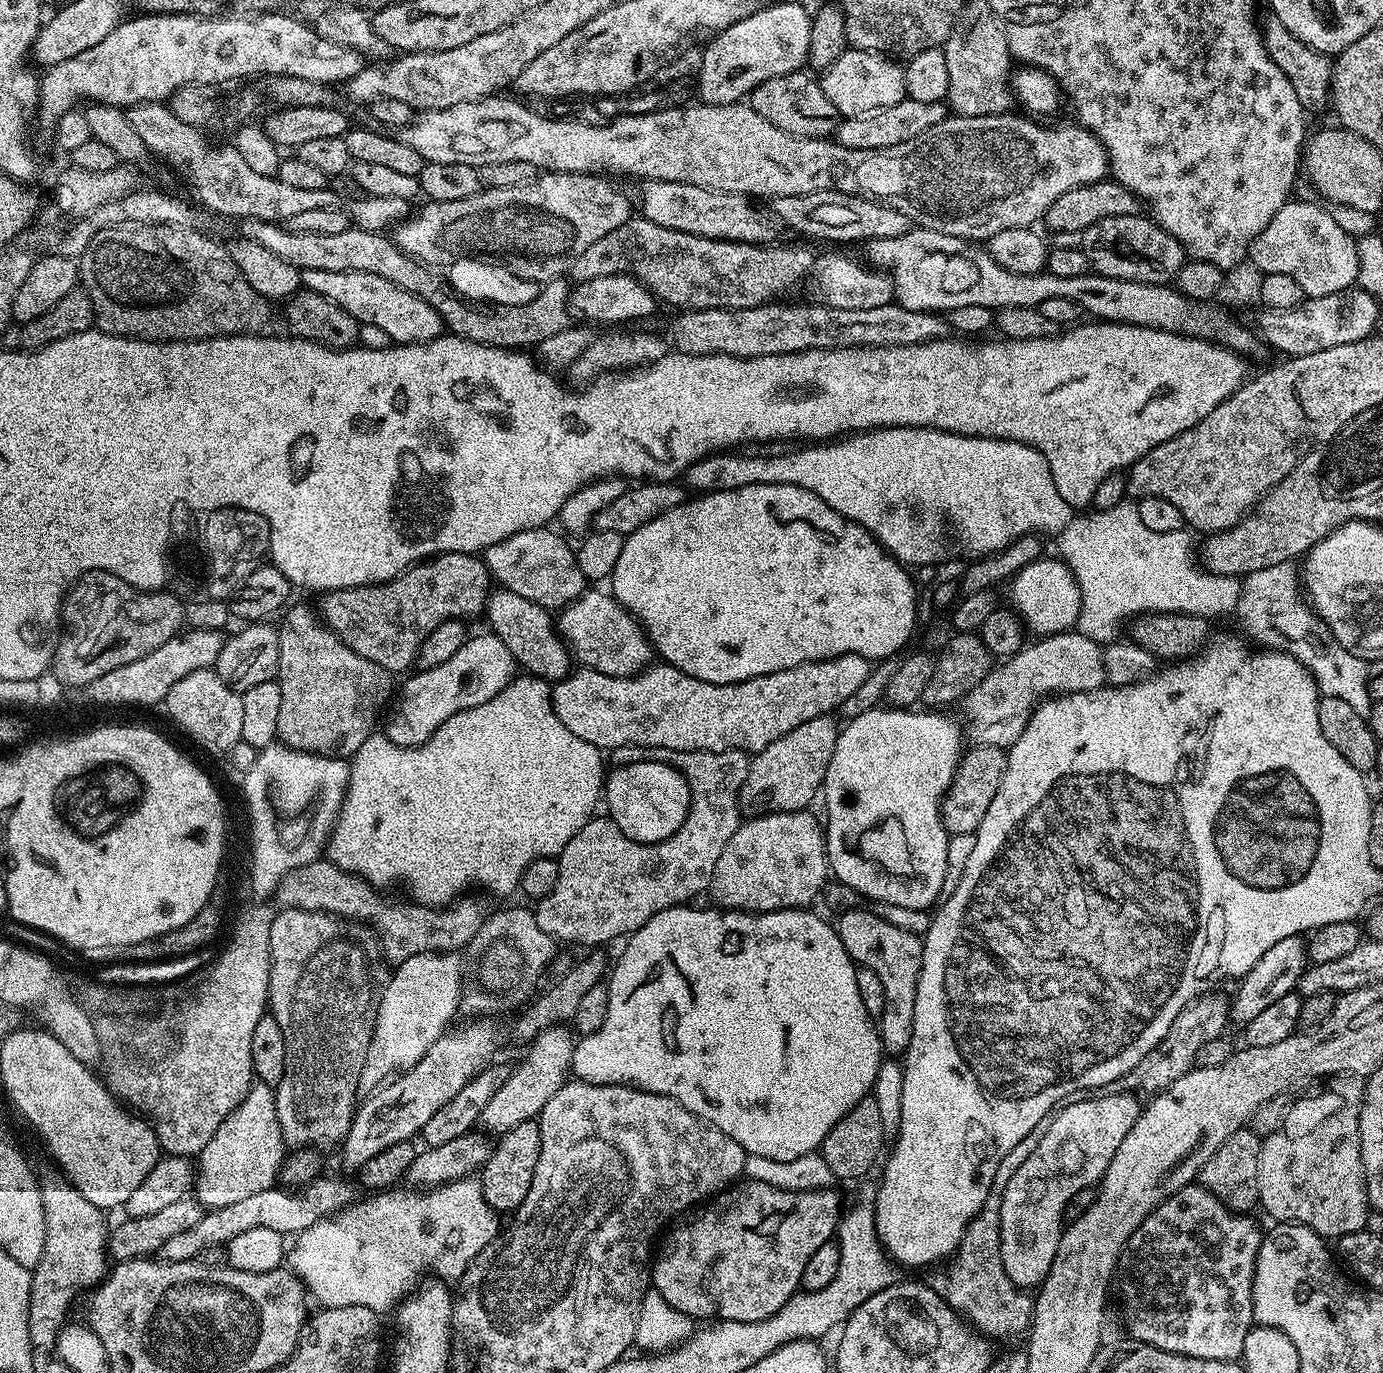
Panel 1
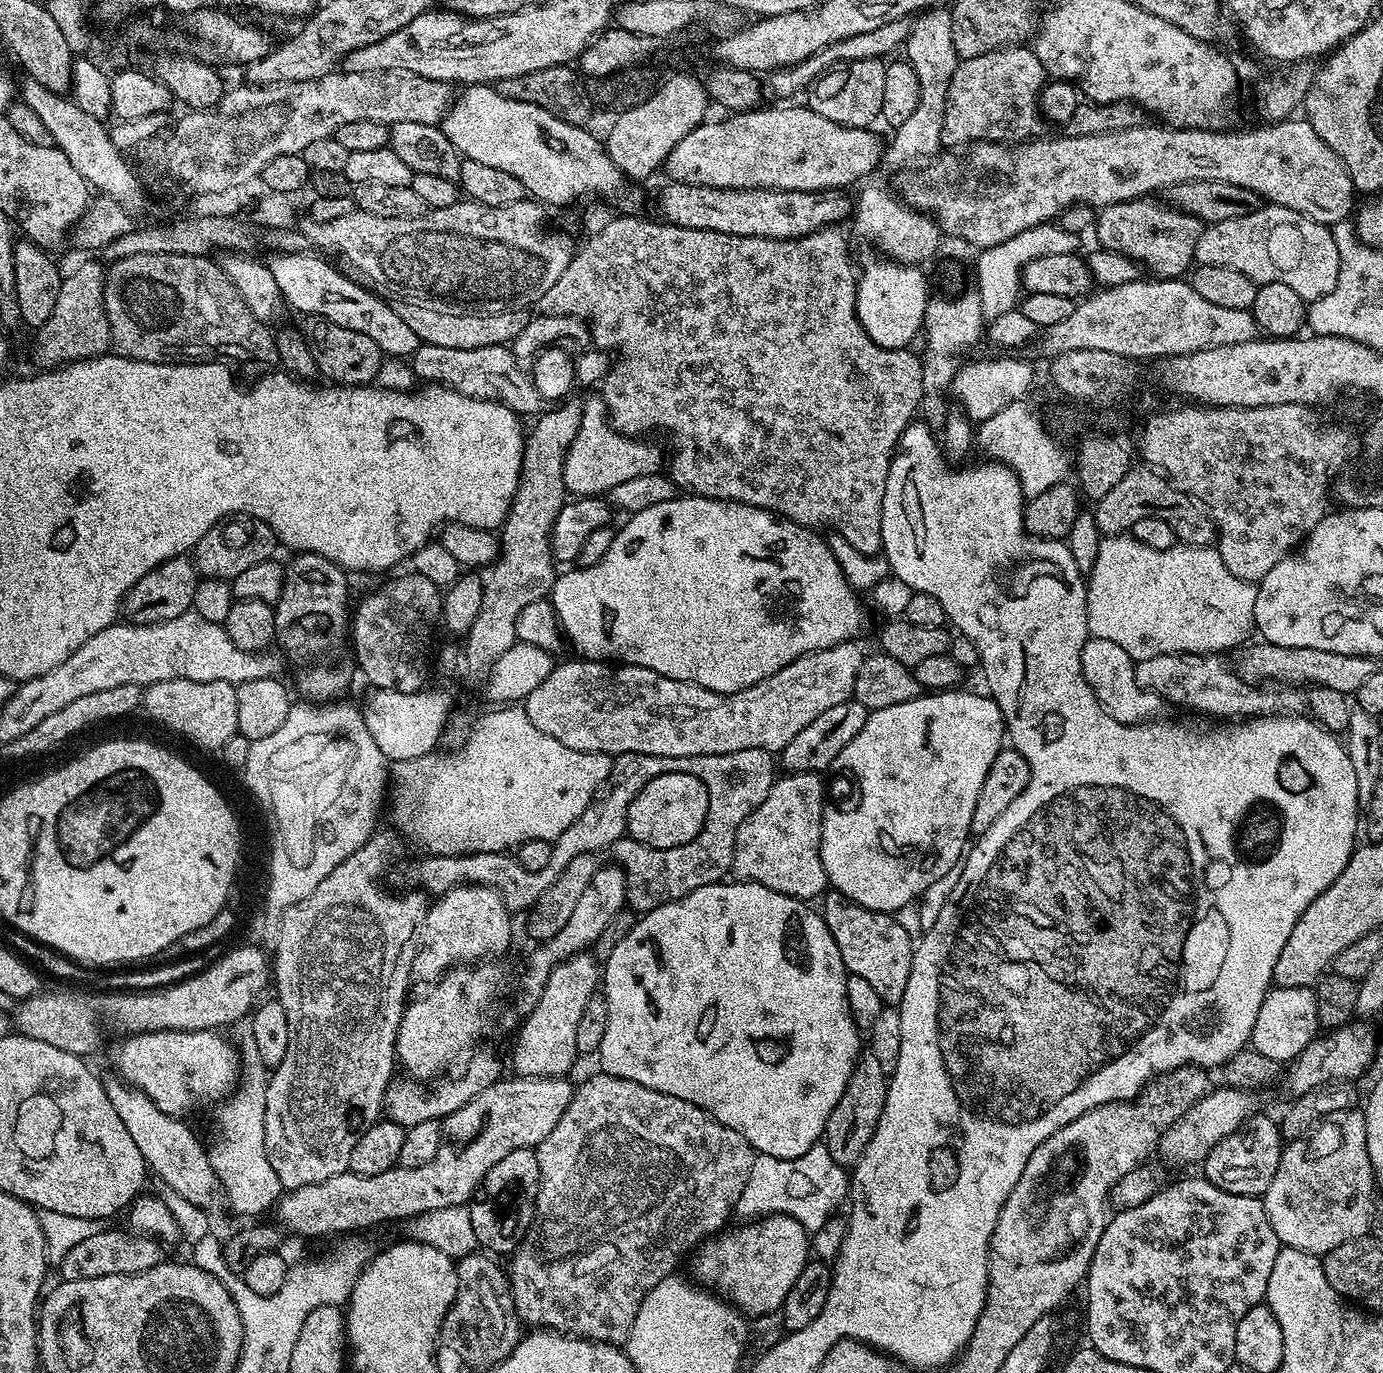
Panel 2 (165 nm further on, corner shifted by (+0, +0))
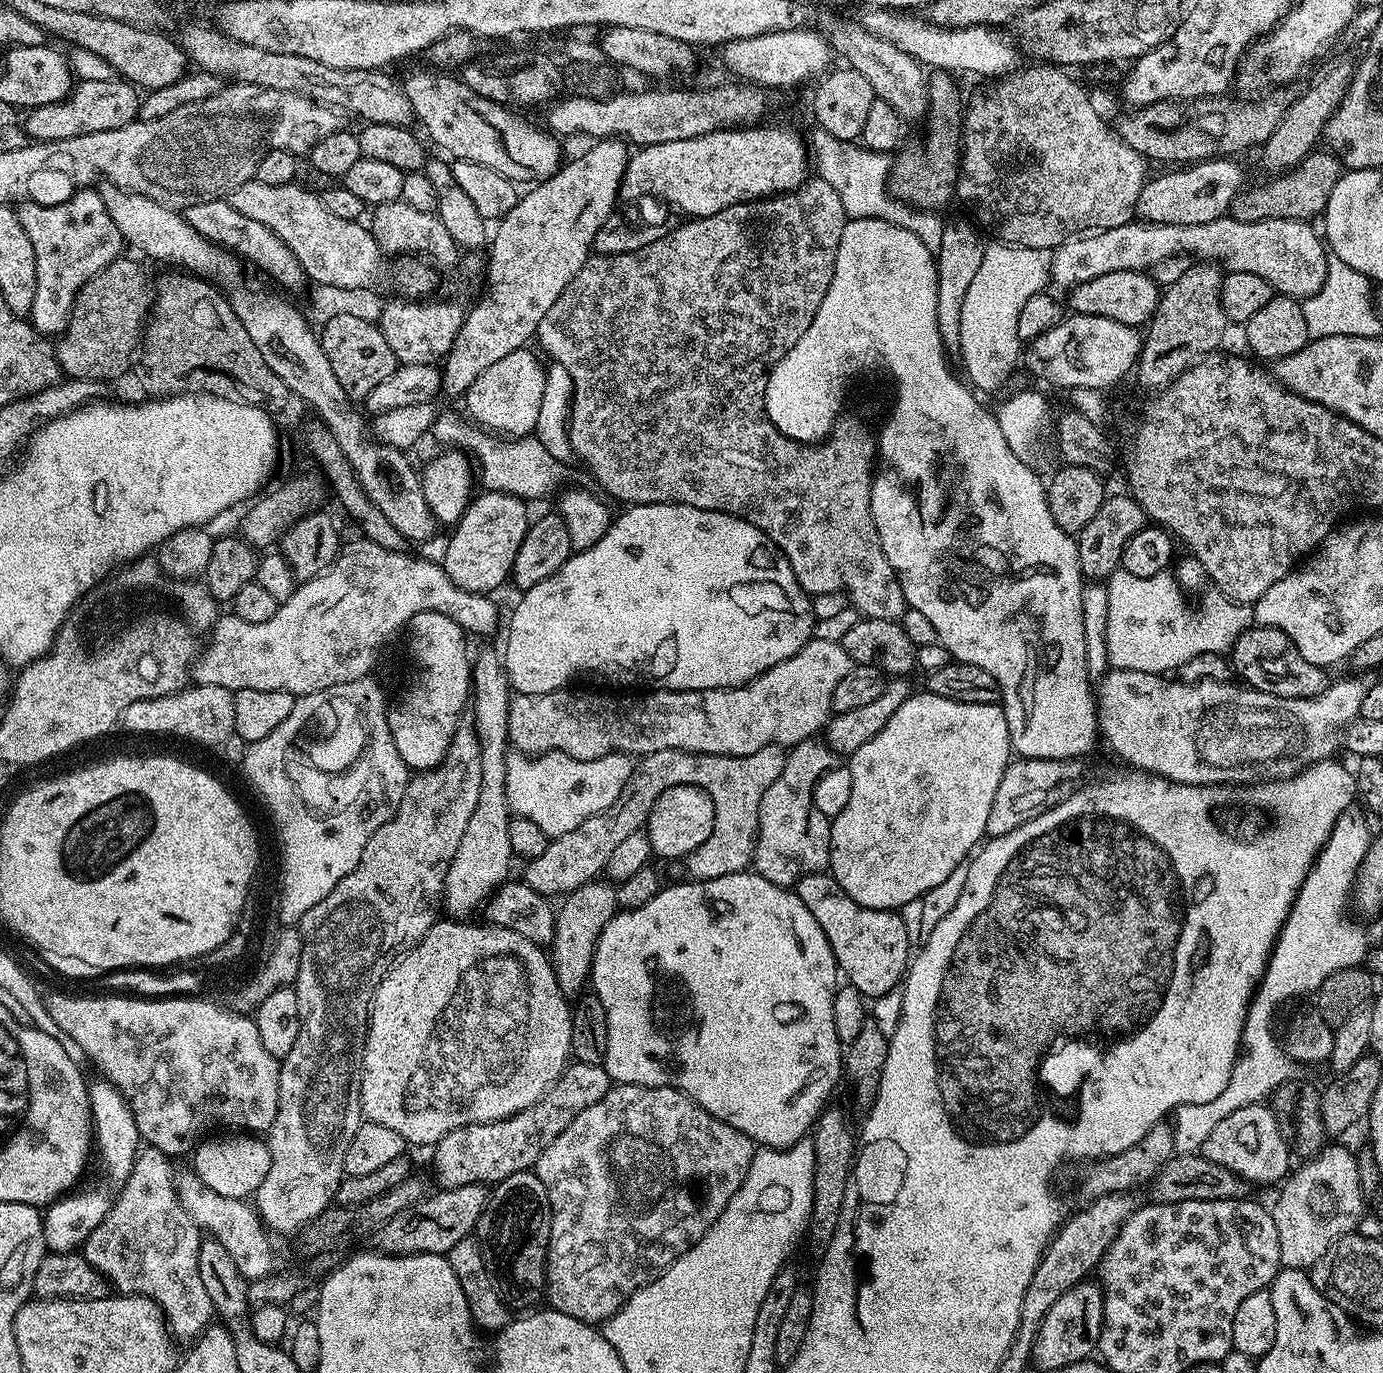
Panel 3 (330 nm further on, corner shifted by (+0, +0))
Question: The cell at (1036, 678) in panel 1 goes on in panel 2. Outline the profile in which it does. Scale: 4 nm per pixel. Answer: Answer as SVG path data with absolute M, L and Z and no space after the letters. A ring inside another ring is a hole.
M1089 638L1082 646L1081 666L1086 682L1112 720L1123 724L1142 724L1161 715L1162 701L1158 694L1150 694L1138 686L1136 661L1126 654L1126 650L1122 650L1122 646L1118 646L1118 642L1110 642L1107 638Z

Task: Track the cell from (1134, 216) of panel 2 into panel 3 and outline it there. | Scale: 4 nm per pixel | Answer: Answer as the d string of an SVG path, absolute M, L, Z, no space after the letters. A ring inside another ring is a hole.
M1209 158L1205 160L1198 160L1196 163L1189 163L1187 166L1176 166L1171 170L1173 172L1164 172L1161 176L1153 175L1151 178L1145 179L1142 190L1138 194L1138 202L1134 209L1135 215L1139 217L1141 221L1150 223L1150 224L1205 224L1206 222L1214 222L1215 220L1220 219L1222 216L1228 215L1228 207L1230 202L1234 198L1234 194L1239 192L1242 185L1245 183L1244 172L1240 169L1240 164L1236 158Z

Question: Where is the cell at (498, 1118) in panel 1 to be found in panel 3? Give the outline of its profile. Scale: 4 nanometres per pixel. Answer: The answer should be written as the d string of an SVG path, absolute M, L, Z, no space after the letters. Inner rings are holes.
M604 878L578 886L559 901L550 959L558 986L566 994L580 994L585 991L592 974L592 959L600 931L604 929L606 922L610 922L610 918L616 916L617 911L616 884Z

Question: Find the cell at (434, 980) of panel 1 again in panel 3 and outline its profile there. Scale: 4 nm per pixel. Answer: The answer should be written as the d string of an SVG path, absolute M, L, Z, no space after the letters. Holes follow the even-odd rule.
M484 652L475 657L472 666L472 690L470 693L471 723L476 730L476 737L482 750L481 793L474 806L469 825L462 832L454 858L444 883L443 905L451 917L464 918L487 896L507 881L510 862L513 861L510 850L509 822L511 808L506 798L506 762L510 755L508 743L508 704L512 701L508 674L504 671L501 657L492 652Z

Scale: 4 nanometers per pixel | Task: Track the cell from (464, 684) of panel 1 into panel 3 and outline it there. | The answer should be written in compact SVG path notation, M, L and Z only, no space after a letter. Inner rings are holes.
M633 504L623 509L624 513L617 515L612 521L610 530L606 530L606 534L602 534L599 542L594 542L594 546L590 546L590 550L582 550L581 552L573 552L568 557L568 561L564 563L560 569L554 574L550 574L550 578L546 578L542 582L538 582L538 586L534 586L529 592L523 593L516 604L516 609L512 612L512 617L507 617L506 628L508 624L508 637L504 640L504 652L502 651L502 663L504 671L508 674L508 682L511 691L516 694L550 694L557 692L560 688L568 688L571 680L575 676L597 676L598 679L608 679L612 684L621 684L621 689L632 690L639 680L645 680L648 686L656 690L665 692L689 692L690 690L714 690L715 688L737 688L743 684L749 684L754 678L758 678L766 670L770 670L774 666L778 666L778 662L786 662L786 658L790 658L794 654L798 654L798 650L802 650L802 646L806 646L808 641L813 639L812 624L814 625L814 617L812 615L813 597L802 590L800 583L794 578L794 570L790 570L790 562L782 554L782 550L777 546L768 535L762 530L758 530L758 526L754 526L750 522L746 522L737 516L731 516L725 512L715 512L714 510L702 510L694 506L686 506L685 504Z

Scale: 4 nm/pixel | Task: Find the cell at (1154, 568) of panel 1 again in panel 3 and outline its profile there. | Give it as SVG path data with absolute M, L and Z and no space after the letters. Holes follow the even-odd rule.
M1117 570L1106 583L1110 594L1106 646L1112 668L1172 674L1195 656L1227 653L1237 638L1254 624L1254 612L1249 605L1236 604L1215 590L1203 593L1200 613L1191 620L1184 609L1185 593L1175 575L1168 572L1138 578L1138 574Z

